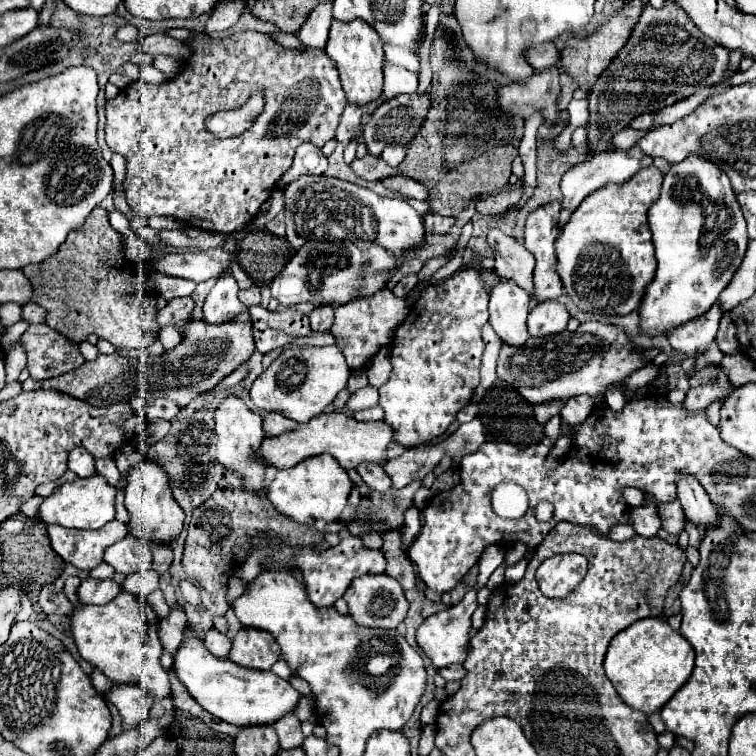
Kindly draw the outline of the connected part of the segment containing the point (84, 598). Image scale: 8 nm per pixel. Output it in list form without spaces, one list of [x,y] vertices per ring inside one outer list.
[[[82,579],[78,587],[78,599],[84,605],[106,605],[110,603],[122,587],[114,579]]]

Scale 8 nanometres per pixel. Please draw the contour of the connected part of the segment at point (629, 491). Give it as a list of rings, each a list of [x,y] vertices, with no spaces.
[[[625,487],[622,489],[622,495],[629,506],[638,507],[644,504],[643,493],[634,487]]]

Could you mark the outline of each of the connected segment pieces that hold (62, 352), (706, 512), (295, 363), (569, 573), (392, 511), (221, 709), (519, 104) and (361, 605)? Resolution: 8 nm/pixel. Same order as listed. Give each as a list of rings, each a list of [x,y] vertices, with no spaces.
[[[46,323],[30,325],[22,333],[20,343],[28,357],[26,369],[36,381],[70,373],[84,363],[78,345],[66,343],[62,333],[50,329]]]
[[[690,475],[678,479],[678,499],[686,519],[696,527],[718,527],[718,509],[706,499],[706,491]]]
[[[334,345],[332,347],[292,347],[292,349],[284,349],[284,353],[254,381],[250,389],[250,399],[260,409],[276,411],[296,423],[306,423],[314,415],[322,413],[324,407],[328,407],[334,401],[334,397],[346,387],[348,377],[350,377],[350,367],[346,367],[346,359],[342,359],[342,353],[338,353]]]
[[[556,555],[538,567],[536,581],[546,597],[562,597],[582,581],[587,570],[587,560],[582,555]]]
[[[412,481],[402,489],[390,489],[386,493],[368,491],[362,495],[362,503],[350,515],[342,515],[340,521],[354,537],[364,537],[370,531],[386,533],[402,527],[404,509],[412,507],[414,493],[422,487],[422,481]]]
[[[188,629],[188,635],[190,639],[182,643],[174,657],[174,671],[188,687],[190,695],[214,717],[236,727],[274,725],[298,705],[302,693],[296,691],[288,681],[280,679],[276,673],[244,669],[230,659],[214,659],[214,655],[206,651],[204,643],[194,635],[192,629]]]
[[[552,65],[548,69],[534,71],[526,81],[510,83],[498,89],[498,105],[502,111],[518,113],[528,117],[534,109],[540,109],[544,113],[546,123],[558,121],[556,111],[556,99],[560,95],[560,65]]]
[[[364,575],[354,579],[354,583],[348,587],[344,595],[350,617],[362,625],[362,627],[380,627],[380,629],[396,629],[398,623],[404,621],[408,613],[408,601],[404,597],[404,591],[396,579],[390,579],[388,575]]]

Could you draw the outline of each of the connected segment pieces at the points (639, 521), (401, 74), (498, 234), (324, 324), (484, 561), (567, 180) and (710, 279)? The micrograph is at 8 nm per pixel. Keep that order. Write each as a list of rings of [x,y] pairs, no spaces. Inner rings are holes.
[[[646,499],[646,507],[638,507],[638,509],[630,509],[630,511],[632,511],[630,513],[632,525],[640,537],[656,537],[658,535],[658,529],[662,527],[662,523],[660,523],[656,505],[652,499]]]
[[[386,63],[384,65],[384,89],[382,89],[382,95],[372,101],[368,107],[366,107],[366,115],[372,115],[374,109],[384,103],[386,99],[392,99],[392,97],[398,97],[402,93],[416,93],[418,89],[418,77],[398,65],[392,65],[392,63]]]
[[[492,229],[488,233],[488,243],[494,247],[496,273],[500,277],[512,279],[526,293],[534,293],[534,255],[518,239],[502,233],[500,229]]]
[[[324,305],[324,307],[316,307],[312,313],[310,313],[310,327],[312,331],[328,331],[334,323],[334,309],[330,305]]]
[[[489,545],[486,547],[478,561],[480,574],[476,581],[476,587],[474,587],[476,591],[480,591],[487,584],[491,574],[502,564],[505,553],[506,551],[503,547],[498,547],[498,545]]]
[[[634,145],[634,147],[626,149],[626,151],[616,149],[616,151],[610,151],[610,153],[606,153],[606,155],[594,155],[592,159],[588,159],[588,161],[584,161],[584,163],[572,167],[570,171],[566,171],[564,177],[562,177],[562,183],[560,183],[564,199],[562,199],[562,211],[560,211],[560,217],[558,217],[558,229],[560,229],[560,231],[564,229],[564,225],[566,225],[566,221],[570,219],[570,215],[572,215],[572,213],[576,211],[576,207],[584,201],[584,197],[588,197],[592,191],[604,187],[606,183],[618,183],[618,185],[622,185],[622,183],[626,183],[636,171],[640,171],[640,169],[644,169],[644,167],[650,167],[650,165],[652,165],[652,157],[644,155],[644,153],[640,151],[640,147]]]
[[[700,155],[670,167],[662,193],[648,209],[648,223],[658,259],[654,281],[638,307],[640,325],[650,333],[666,333],[706,313],[740,267],[746,247],[746,219],[726,173]]]

